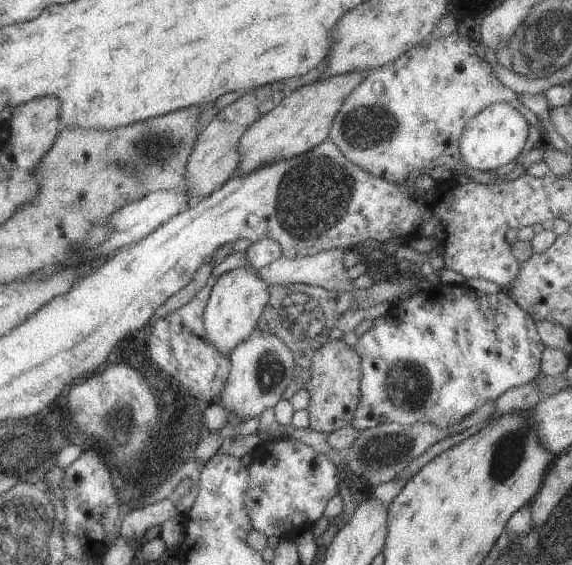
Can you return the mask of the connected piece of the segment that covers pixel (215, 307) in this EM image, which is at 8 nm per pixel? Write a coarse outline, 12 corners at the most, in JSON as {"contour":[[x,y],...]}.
{"contour":[[243,266],[216,278],[202,312],[229,351],[255,329],[269,286]]}

